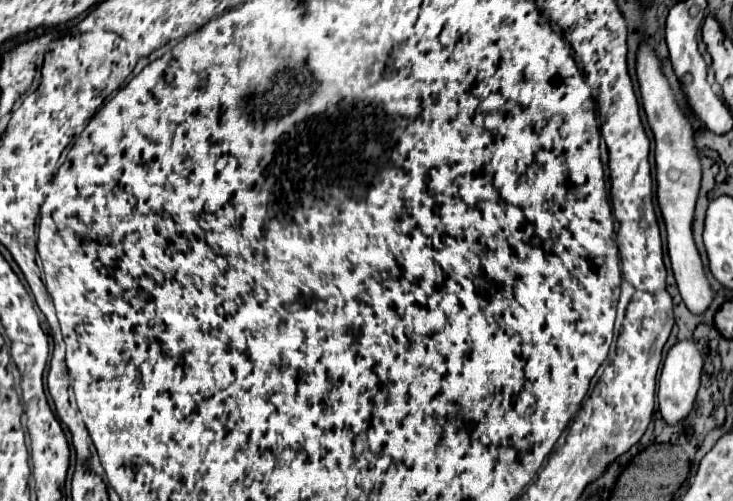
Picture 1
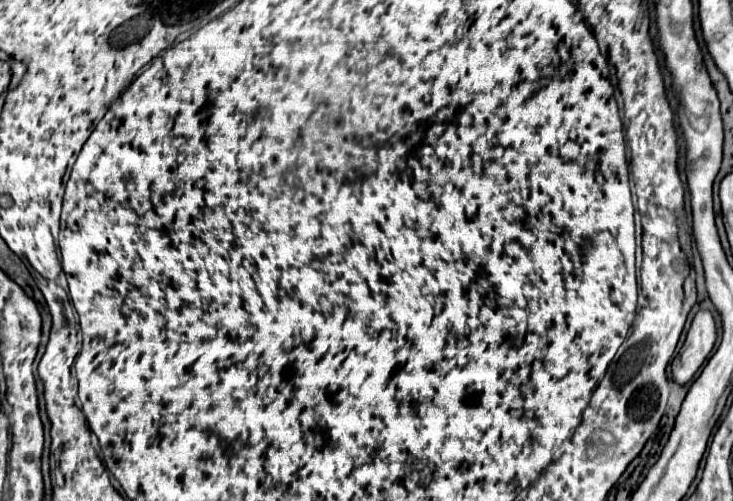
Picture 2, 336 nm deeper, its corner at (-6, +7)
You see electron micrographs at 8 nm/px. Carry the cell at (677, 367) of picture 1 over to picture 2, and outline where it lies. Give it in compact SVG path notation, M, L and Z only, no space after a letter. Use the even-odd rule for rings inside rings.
M697 311L689 327L687 339L683 343L681 355L677 355L671 363L673 379L679 385L685 385L699 371L699 367L711 353L715 339L717 339L717 327L713 315L709 311Z

